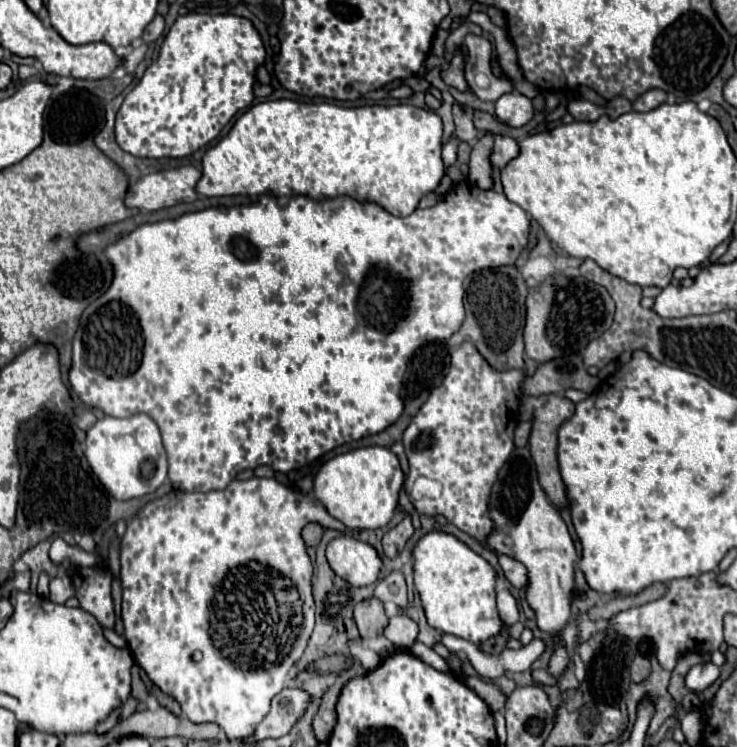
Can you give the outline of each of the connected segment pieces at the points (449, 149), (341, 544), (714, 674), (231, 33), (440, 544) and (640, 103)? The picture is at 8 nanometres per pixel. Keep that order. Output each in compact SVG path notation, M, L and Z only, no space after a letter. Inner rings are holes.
M452 133L450 135L450 139L444 143L444 147L442 147L442 159L444 159L444 165L448 167L448 165L454 165L456 163L456 149L458 149L458 137Z
M348 535L336 537L328 543L326 559L336 575L342 575L342 579L356 587L376 583L384 567L378 551L370 543Z
M712 663L696 665L696 667L686 675L686 687L688 687L692 693L700 693L700 691L708 689L718 677L720 677L720 667L712 665Z
M188 13L180 15L162 41L158 59L146 69L144 77L126 95L116 117L116 141L134 157L188 157L212 143L222 127L254 101L256 71L266 61L266 49L258 29L246 17L229 13Z
M432 531L414 547L414 585L418 589L428 625L440 633L456 635L482 647L506 627L496 607L496 571L454 535Z
M650 89L650 91L646 91L644 95L640 95L634 103L632 103L632 107L634 107L634 111L652 111L652 109L656 109L658 105L662 105L666 101L666 93L664 91L660 91L660 89Z

